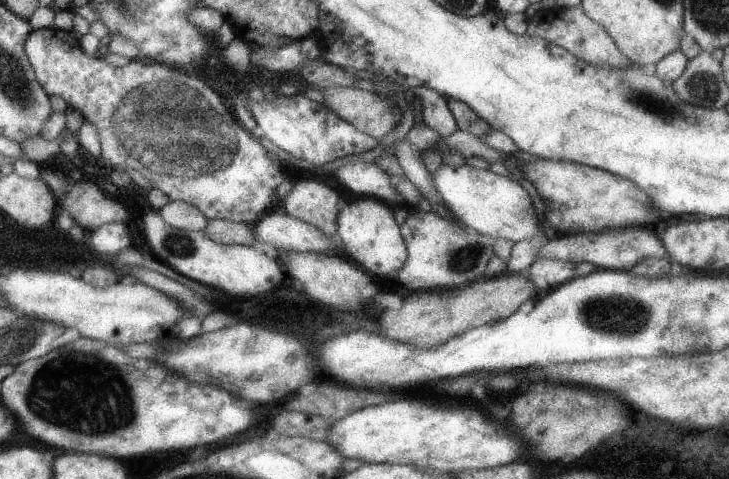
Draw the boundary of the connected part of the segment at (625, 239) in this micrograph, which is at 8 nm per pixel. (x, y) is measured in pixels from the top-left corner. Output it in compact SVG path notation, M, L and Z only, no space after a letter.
M649 227L607 229L594 233L572 233L545 241L535 255L539 260L559 260L559 262L591 263L598 269L628 271L634 264L645 259L663 258L673 264L665 252L659 236L655 236Z

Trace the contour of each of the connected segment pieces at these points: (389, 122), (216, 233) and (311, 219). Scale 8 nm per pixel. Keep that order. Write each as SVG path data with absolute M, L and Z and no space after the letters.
M329 86L322 90L323 105L329 109L337 118L345 120L353 128L371 136L375 140L381 140L385 134L388 134L395 128L401 119L402 113L396 107L396 104L379 98L379 94L356 88L347 88L342 86Z
M207 219L203 228L203 234L211 238L213 242L222 245L251 245L253 236L250 233L251 226L239 224L227 219Z
M296 178L284 196L283 209L331 238L337 232L337 202L339 194L333 187L313 178Z

